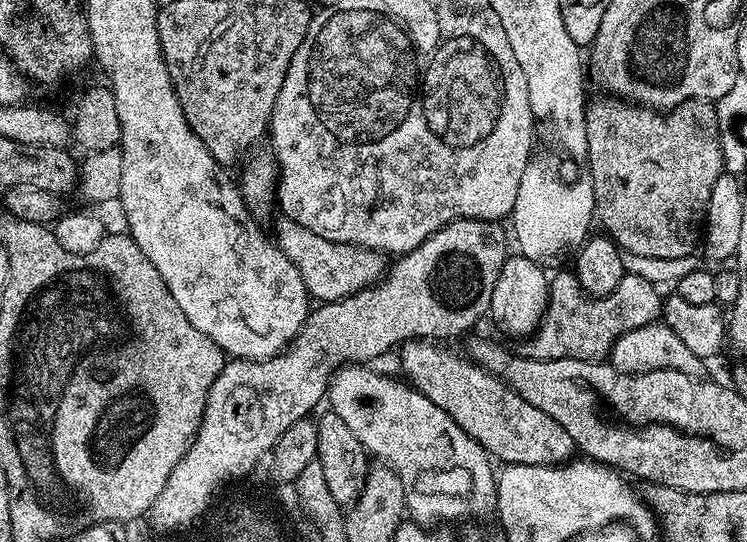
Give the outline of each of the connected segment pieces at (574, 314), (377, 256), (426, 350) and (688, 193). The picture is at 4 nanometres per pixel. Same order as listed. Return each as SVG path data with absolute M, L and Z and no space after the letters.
M560 270L551 277L548 286L548 309L540 327L527 337L523 355L530 359L582 359L603 361L611 353L612 347L630 330L638 330L647 324L657 323L662 316L661 289L644 278L624 275L618 282L617 288L605 296L590 296L579 284L575 271Z
M281 215L276 224L275 243L294 262L298 274L302 274L302 282L308 287L309 297L316 302L341 300L358 290L380 283L385 271L385 253L376 252L373 248L359 248L357 244L334 242L330 238L322 238L322 234L314 234L314 230L306 230L289 216Z
M417 338L404 341L400 352L400 364L404 367L403 375L407 377L413 388L426 394L434 406L446 410L458 426L470 438L474 438L481 446L488 451L488 455L497 461L505 460L503 463L508 466L523 466L526 468L539 468L543 464L563 464L573 459L577 451L576 443L566 434L566 430L550 417L543 413L537 406L532 406L519 393L515 392L511 384L505 383L499 376L488 372L482 365L476 363L463 352L455 352L452 348L443 348L443 343L433 342L428 338Z
M604 98L608 100L596 100L587 105L584 117L586 118L586 142L588 143L588 154L586 157L586 163L588 163L588 172L587 175L592 181L592 189L594 190L594 198L596 199L596 211L595 215L598 217L599 223L600 220L604 223L603 231L607 235L611 236L613 240L616 241L617 245L623 250L630 251L632 254L640 254L643 257L649 258L685 258L685 256L695 253L697 251L696 243L698 245L702 240L702 229L705 227L706 217L708 215L708 203L711 198L711 191L714 190L714 184L718 180L719 176L725 173L724 170L724 146L720 142L720 127L718 126L718 118L716 117L716 106L715 103L706 101L706 100L687 100L682 102L676 108L669 108L667 111L663 112L654 108L645 108L635 102L625 102L620 98Z

